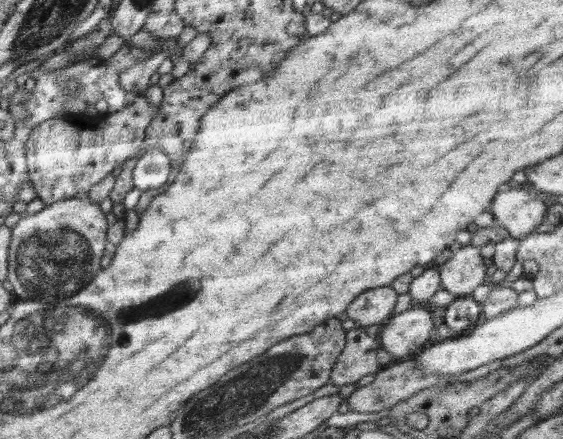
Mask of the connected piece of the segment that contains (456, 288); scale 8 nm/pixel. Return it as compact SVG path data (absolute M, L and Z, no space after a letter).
M462 245L449 260L437 267L441 289L455 294L456 298L471 296L487 276L483 259L480 247Z

